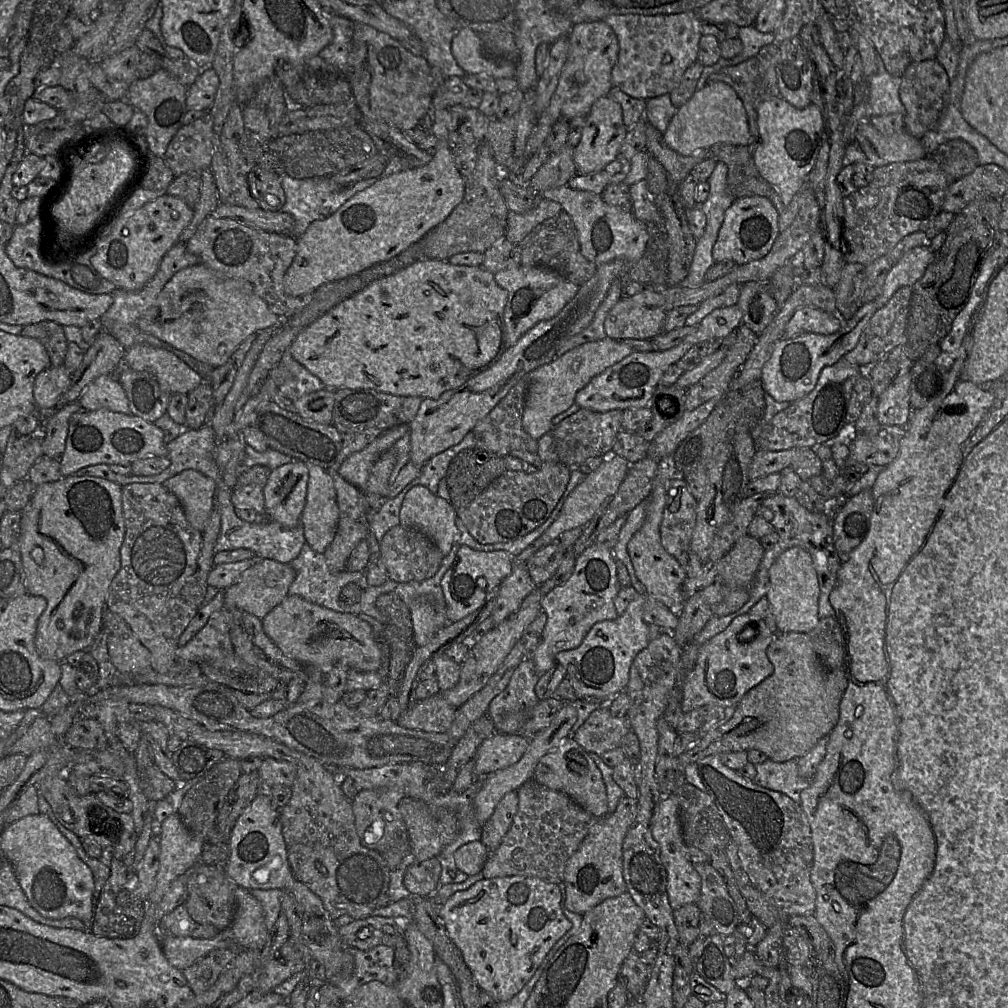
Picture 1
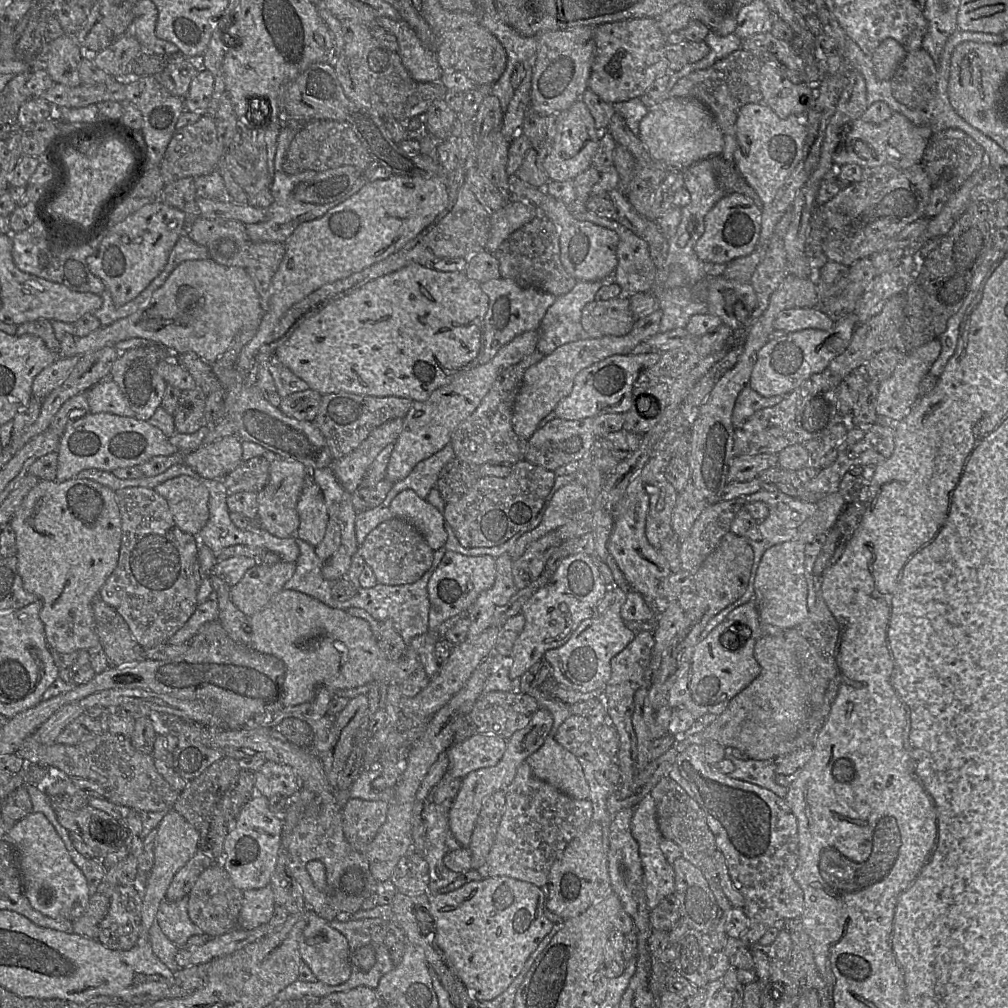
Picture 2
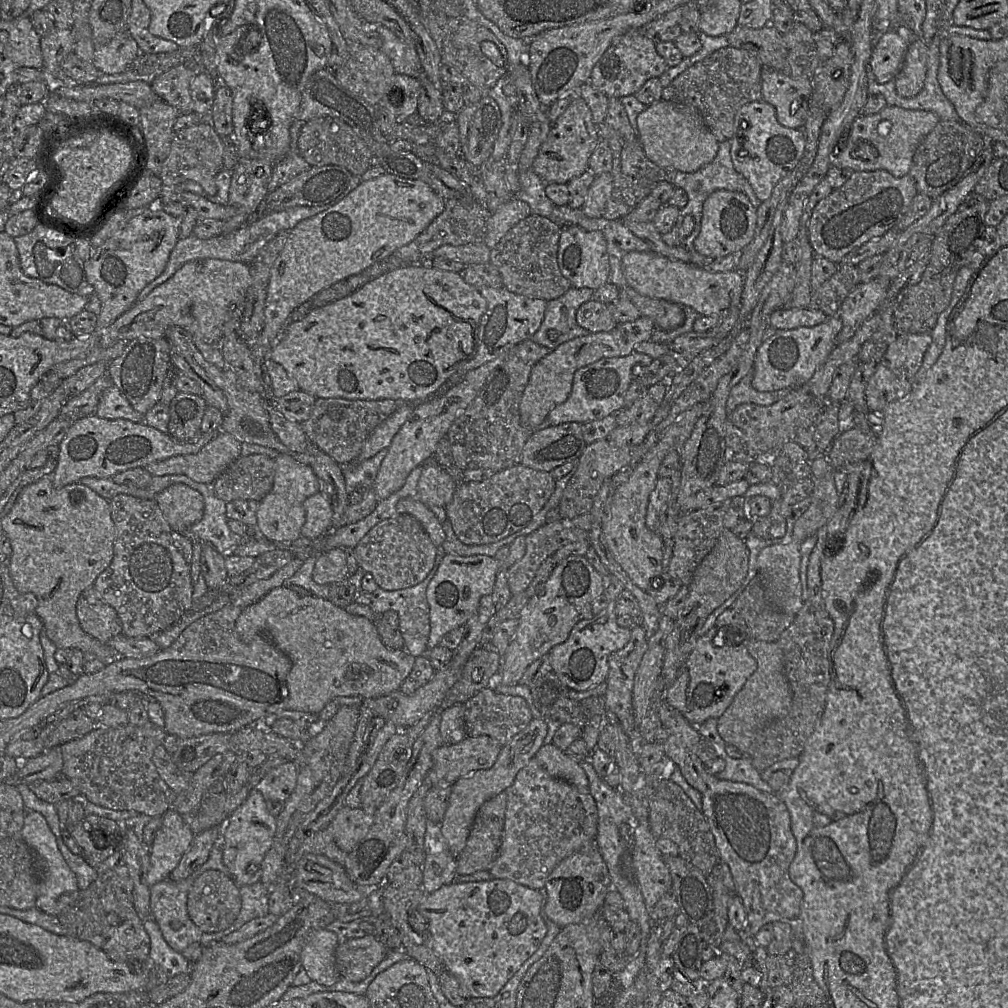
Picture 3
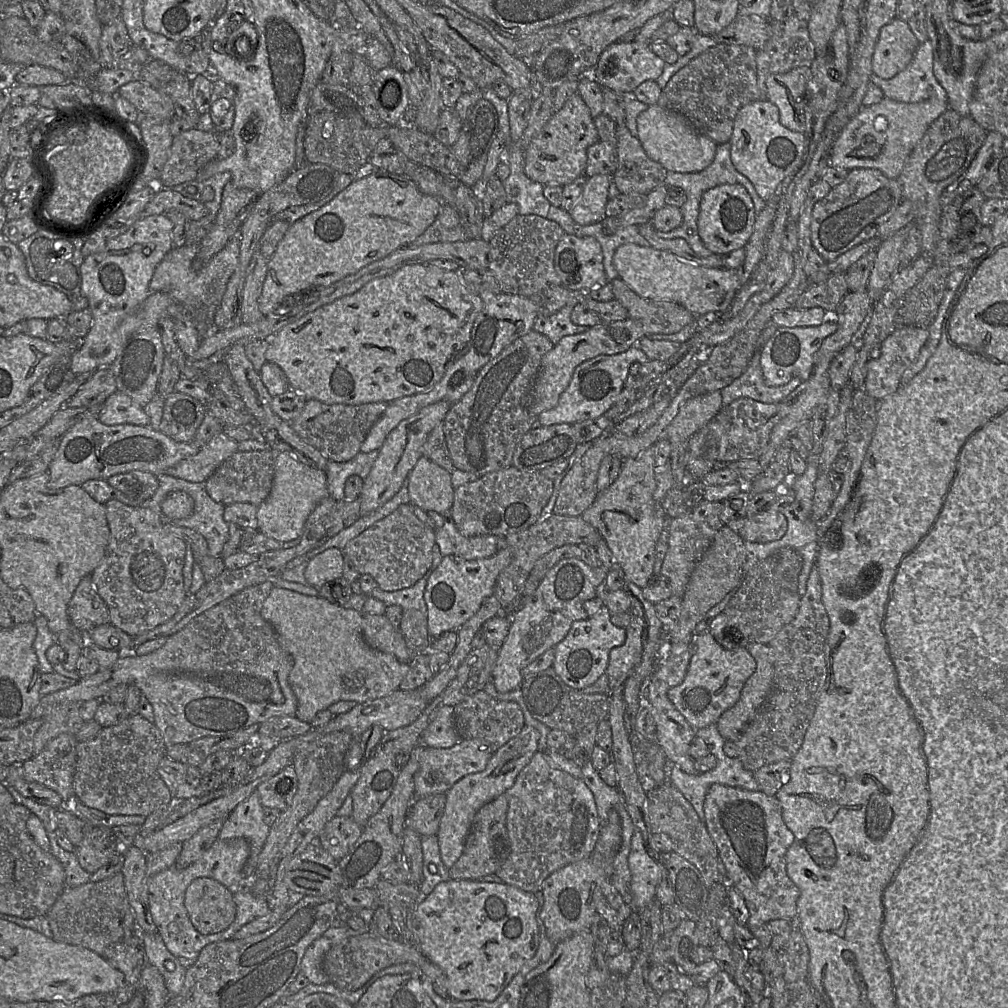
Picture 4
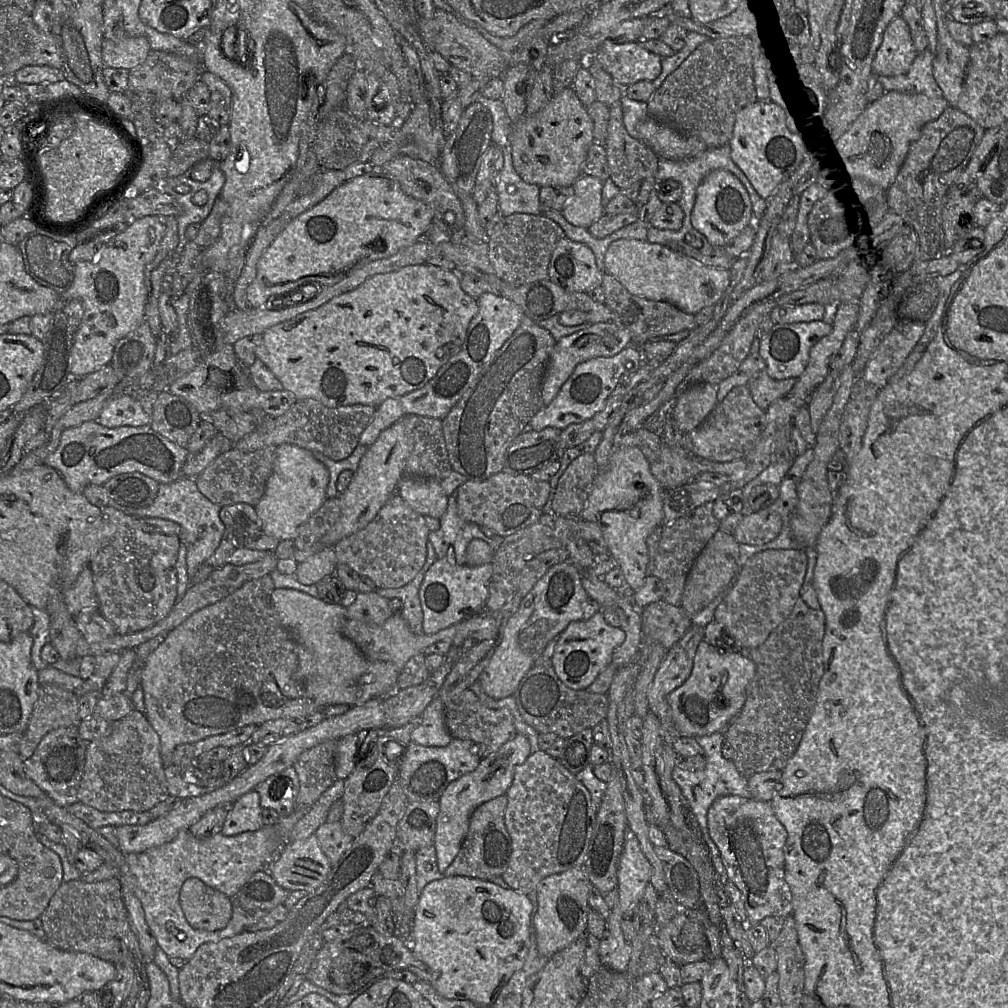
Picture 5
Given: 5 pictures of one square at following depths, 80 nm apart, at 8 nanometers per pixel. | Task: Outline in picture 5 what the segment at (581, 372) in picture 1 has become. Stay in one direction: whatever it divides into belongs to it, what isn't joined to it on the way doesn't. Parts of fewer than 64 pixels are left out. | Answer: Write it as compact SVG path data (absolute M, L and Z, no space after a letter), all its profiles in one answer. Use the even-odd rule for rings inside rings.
M613 322L591 324L590 327L575 332L569 336L562 337L555 345L551 353L546 372L541 385L542 400L544 406L548 406L559 394L565 382L571 377L576 366L582 362L596 357L612 357L631 345L631 336L626 328L620 328Z

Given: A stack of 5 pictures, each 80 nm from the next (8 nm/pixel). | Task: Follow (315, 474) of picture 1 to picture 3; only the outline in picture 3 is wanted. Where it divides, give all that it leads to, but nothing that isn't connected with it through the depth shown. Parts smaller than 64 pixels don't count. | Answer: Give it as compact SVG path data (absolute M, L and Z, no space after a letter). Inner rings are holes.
M321 492L309 496L303 503L306 517L305 523L301 528L301 536L320 540L333 530L332 514L333 508L331 501Z

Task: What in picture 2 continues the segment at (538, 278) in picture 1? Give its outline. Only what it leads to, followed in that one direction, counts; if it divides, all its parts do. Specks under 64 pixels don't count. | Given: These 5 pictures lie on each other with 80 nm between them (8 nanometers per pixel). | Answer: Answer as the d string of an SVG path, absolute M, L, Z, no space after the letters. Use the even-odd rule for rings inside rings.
M500 277L481 283L481 289L489 297L489 308L484 318L481 333L481 349L476 365L490 361L495 354L515 337L535 331L547 309L554 303L556 296L534 287L521 287L514 280Z

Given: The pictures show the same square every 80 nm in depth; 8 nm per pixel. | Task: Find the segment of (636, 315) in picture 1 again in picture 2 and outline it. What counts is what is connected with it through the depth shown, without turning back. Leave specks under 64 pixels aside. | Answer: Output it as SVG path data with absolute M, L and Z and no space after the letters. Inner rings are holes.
M617 297L587 303L582 309L580 323L590 338L600 338L628 334L635 320L629 308L629 300Z

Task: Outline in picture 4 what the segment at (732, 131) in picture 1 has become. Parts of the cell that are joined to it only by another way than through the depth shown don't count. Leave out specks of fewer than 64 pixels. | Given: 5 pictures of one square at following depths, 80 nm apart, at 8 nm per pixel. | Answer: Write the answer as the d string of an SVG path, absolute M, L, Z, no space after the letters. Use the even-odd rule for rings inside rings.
M653 104L637 117L638 139L650 159L667 171L681 173L699 172L709 166L716 153L717 144L699 133L682 114Z

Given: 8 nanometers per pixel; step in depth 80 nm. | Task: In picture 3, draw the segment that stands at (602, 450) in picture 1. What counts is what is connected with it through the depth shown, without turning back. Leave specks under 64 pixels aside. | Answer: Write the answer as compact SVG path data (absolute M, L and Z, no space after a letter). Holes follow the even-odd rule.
M581 423L550 425L531 433L523 447L520 463L550 472L566 462L577 460L586 445Z

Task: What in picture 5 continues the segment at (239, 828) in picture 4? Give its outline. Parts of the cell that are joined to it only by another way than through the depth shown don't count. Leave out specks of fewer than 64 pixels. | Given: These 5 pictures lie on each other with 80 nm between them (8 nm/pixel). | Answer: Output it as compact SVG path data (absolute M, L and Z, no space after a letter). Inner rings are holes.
M255 789L245 793L230 806L221 832L234 836L261 829L264 826L262 809L260 795Z

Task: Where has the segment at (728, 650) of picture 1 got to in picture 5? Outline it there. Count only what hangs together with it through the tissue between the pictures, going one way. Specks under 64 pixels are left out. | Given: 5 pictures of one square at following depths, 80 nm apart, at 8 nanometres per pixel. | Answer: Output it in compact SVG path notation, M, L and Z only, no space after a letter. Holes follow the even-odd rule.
M703 639L698 645L690 676L669 695L677 734L700 737L724 731L742 709L756 672L757 665L739 650L724 651Z

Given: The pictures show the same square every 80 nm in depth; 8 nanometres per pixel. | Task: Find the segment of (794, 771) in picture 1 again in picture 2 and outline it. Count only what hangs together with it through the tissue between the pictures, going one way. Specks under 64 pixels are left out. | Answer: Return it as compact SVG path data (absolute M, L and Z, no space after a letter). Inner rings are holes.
M724 747L724 759L730 760L735 767L734 771L727 775L769 789L781 798L786 796L787 788L777 784L774 780L776 768L774 760L737 759L727 751L727 748L733 747Z

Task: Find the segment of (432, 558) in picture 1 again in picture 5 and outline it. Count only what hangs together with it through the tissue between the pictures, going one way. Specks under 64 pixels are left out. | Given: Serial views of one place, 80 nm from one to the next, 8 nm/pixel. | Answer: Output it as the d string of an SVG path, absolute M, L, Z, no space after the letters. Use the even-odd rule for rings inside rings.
M395 493L364 529L336 543L333 549L338 564L346 564L359 576L370 578L376 588L399 588L411 582L425 564L429 533L424 516L416 512L402 497Z

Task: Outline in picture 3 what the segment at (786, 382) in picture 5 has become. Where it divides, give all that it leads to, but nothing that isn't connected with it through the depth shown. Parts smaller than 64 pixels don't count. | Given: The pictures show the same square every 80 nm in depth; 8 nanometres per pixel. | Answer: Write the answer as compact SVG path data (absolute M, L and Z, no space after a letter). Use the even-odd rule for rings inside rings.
M754 366L752 370L731 389L726 402L727 415L731 414L738 405L743 403L771 405L783 399L792 390L799 388L799 386L795 388L787 387L776 391L762 392L753 387L753 377Z

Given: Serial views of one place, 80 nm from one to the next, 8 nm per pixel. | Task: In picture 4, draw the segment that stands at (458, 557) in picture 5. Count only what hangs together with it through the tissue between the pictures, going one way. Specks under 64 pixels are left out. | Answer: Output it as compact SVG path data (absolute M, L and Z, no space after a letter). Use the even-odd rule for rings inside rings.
M450 511L443 513L443 516L443 526L439 529L435 529L435 541L443 556L453 555L465 560L476 560L481 558L492 557L498 552L498 541L506 540L506 536L499 536L499 538L497 538L494 535L465 537L457 530Z

